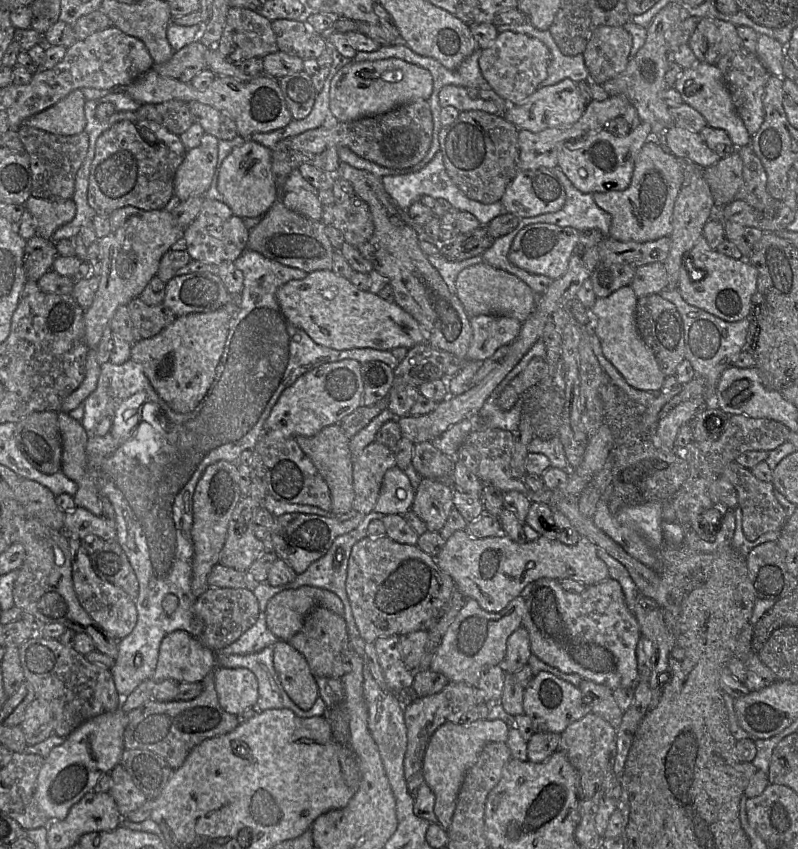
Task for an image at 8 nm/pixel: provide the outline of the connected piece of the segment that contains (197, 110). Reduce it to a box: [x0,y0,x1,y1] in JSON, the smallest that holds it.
[189,102,239,140]

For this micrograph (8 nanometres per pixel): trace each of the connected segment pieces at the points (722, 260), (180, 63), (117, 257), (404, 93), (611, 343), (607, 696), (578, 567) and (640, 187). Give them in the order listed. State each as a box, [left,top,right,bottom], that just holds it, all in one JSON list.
[[676,236,757,322],[156,41,208,83],[84,206,185,349],[330,59,433,122],[591,286,666,392],[579,679,624,731],[434,530,609,613],[593,139,684,242]]

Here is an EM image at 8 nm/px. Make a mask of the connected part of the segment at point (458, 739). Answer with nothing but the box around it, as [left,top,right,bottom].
[422,719,509,831]

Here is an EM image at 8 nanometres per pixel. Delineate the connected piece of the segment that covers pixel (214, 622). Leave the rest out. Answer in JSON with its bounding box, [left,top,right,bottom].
[193,587,259,653]

